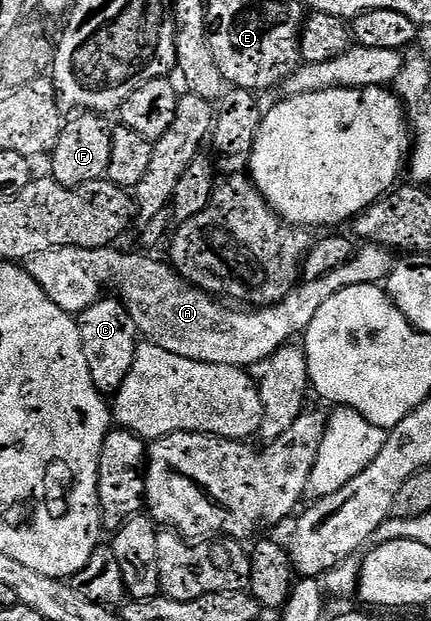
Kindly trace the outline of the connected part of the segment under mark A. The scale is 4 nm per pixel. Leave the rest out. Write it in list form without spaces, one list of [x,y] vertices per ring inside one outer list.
[[[365,243],[354,252],[350,261],[343,263],[343,267],[337,267],[335,271],[331,271],[331,275],[323,275],[323,279],[302,280],[278,305],[234,307],[218,299],[214,294],[204,293],[203,290],[190,285],[164,260],[156,261],[153,255],[136,252],[120,253],[117,247],[104,249],[63,247],[51,251],[39,251],[39,255],[29,258],[27,272],[31,275],[31,279],[35,279],[35,283],[39,283],[39,287],[45,292],[47,299],[55,303],[55,307],[74,315],[81,314],[84,309],[100,301],[103,294],[111,290],[109,288],[117,289],[116,296],[125,304],[125,309],[137,325],[138,334],[146,342],[163,347],[163,351],[171,351],[171,355],[183,355],[183,359],[195,359],[199,363],[230,365],[236,369],[254,367],[280,348],[288,346],[294,340],[292,337],[300,338],[311,323],[311,319],[315,319],[319,307],[323,307],[323,303],[331,299],[331,295],[339,295],[339,291],[347,287],[381,285],[388,282],[395,264],[394,254],[390,250],[384,249],[382,245]]]

